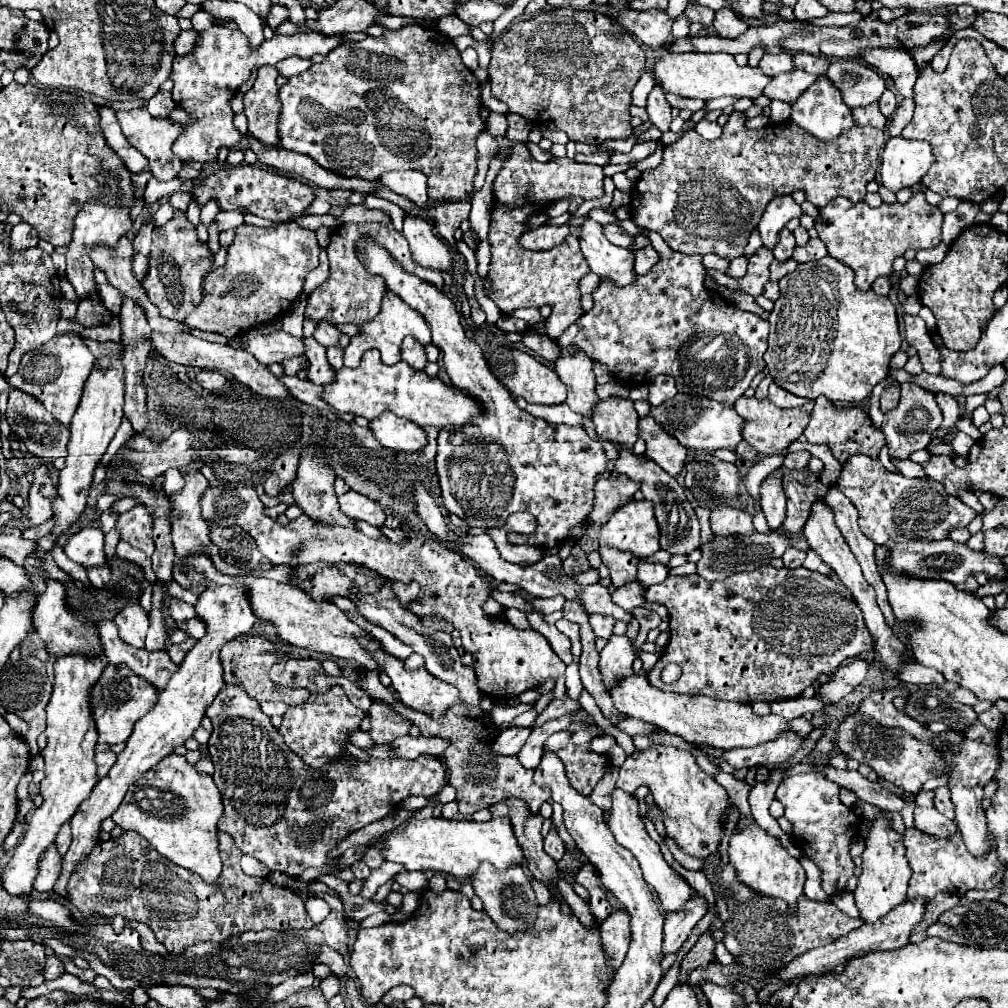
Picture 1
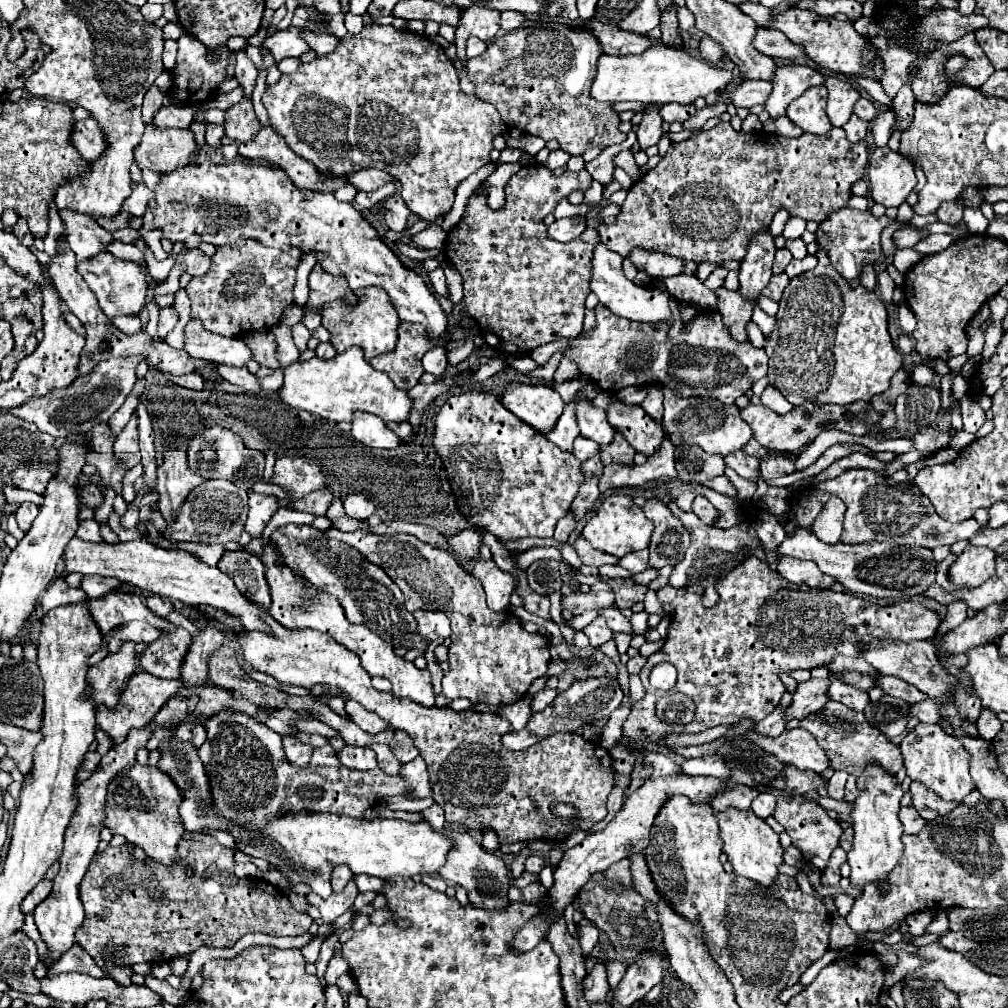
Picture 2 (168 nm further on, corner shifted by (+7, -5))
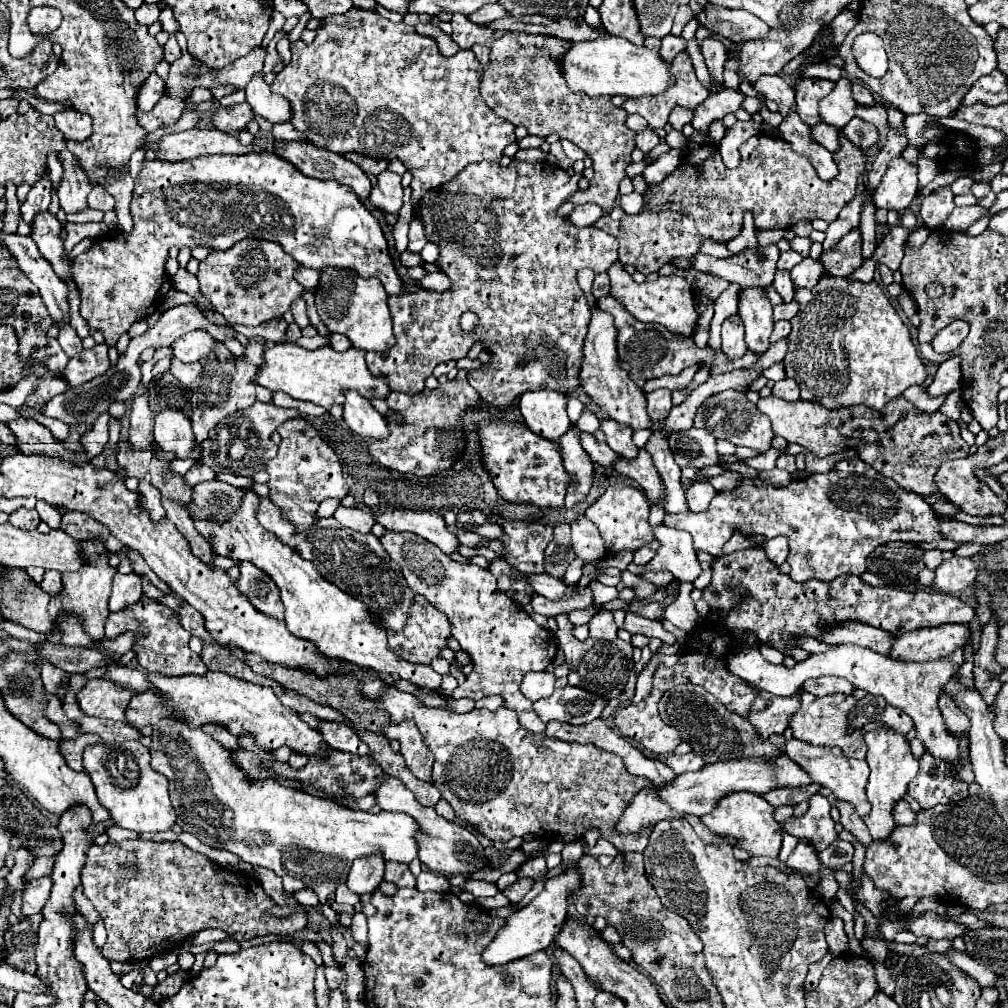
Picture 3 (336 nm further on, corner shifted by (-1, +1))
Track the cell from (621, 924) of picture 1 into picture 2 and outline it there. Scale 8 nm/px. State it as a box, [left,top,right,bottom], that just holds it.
[582,963,610,1007]

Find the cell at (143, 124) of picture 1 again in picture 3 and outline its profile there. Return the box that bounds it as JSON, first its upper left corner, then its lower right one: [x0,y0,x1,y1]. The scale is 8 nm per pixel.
[156,129,256,161]

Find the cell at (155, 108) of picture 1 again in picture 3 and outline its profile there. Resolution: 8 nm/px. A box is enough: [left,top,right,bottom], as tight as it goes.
[136,73,166,111]

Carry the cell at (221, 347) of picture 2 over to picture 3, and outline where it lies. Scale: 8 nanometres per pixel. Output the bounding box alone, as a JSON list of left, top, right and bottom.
[172,329,218,363]

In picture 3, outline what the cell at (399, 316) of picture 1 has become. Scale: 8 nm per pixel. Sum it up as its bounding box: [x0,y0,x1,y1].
[316,269,394,353]

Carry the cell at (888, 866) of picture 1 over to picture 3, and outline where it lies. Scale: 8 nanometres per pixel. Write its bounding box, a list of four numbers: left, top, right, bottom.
[864,727,918,841]

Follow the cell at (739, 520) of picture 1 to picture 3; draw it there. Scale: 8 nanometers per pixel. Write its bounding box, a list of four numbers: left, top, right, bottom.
[686,481,716,511]

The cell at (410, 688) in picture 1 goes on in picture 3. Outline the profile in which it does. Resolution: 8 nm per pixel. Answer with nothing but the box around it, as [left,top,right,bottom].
[194,491,442,691]

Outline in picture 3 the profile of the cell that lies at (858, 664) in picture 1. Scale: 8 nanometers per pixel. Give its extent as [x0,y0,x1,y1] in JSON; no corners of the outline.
[748,691,802,737]

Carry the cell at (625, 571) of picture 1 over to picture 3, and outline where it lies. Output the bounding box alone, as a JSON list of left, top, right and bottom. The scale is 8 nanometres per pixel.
[572,517,606,563]

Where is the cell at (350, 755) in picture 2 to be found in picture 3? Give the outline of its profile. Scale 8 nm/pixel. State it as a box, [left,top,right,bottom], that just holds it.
[320,723,368,755]

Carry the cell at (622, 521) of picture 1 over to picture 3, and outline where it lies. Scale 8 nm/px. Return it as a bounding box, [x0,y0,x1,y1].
[586,485,654,553]

